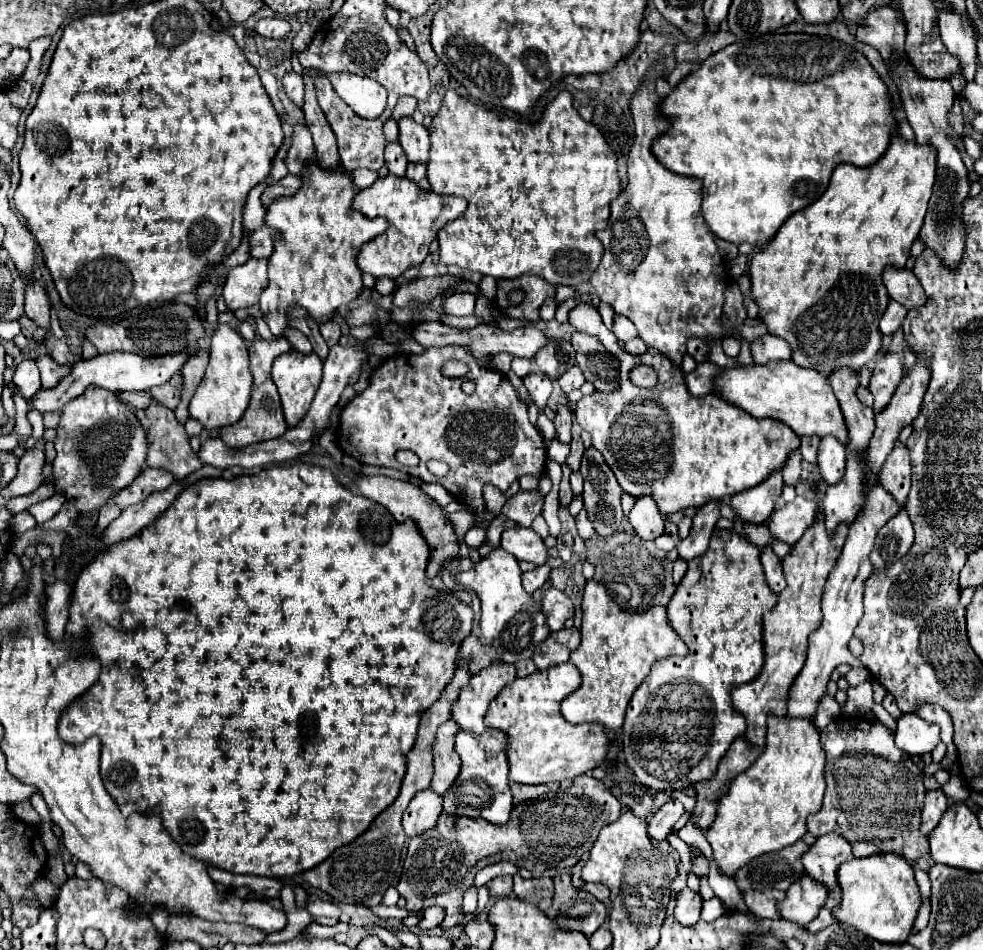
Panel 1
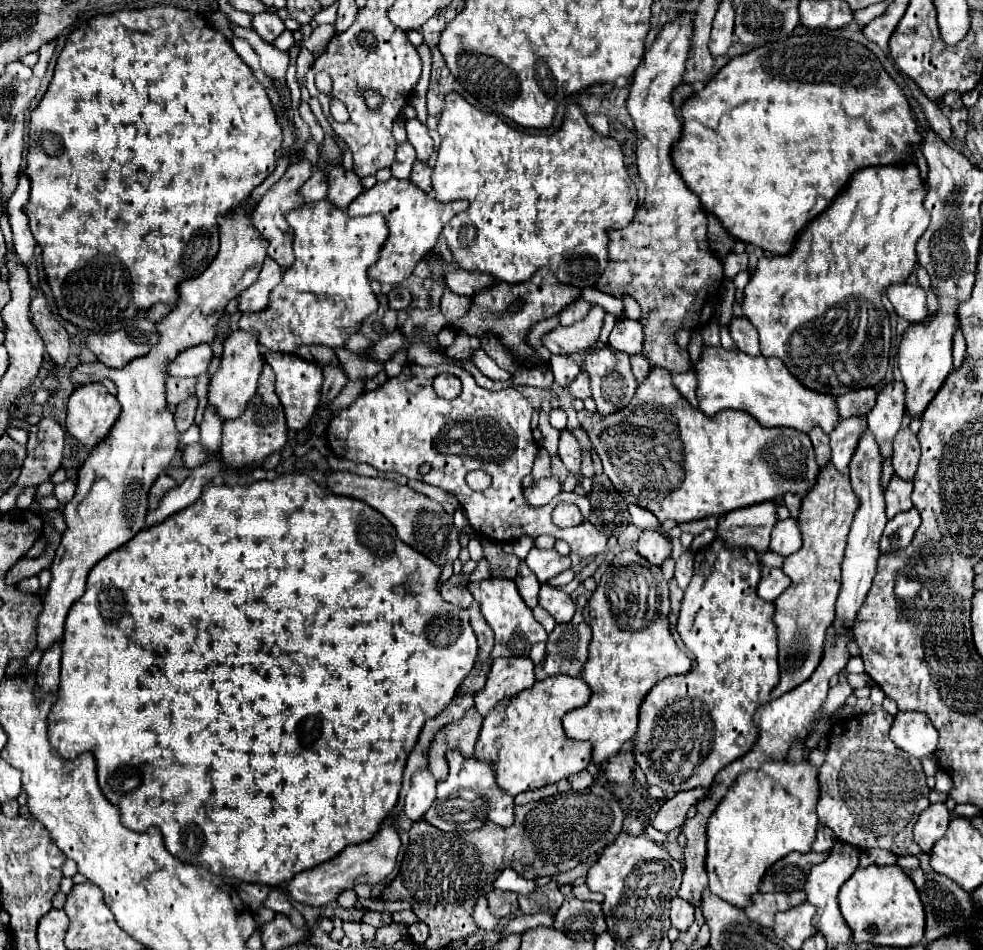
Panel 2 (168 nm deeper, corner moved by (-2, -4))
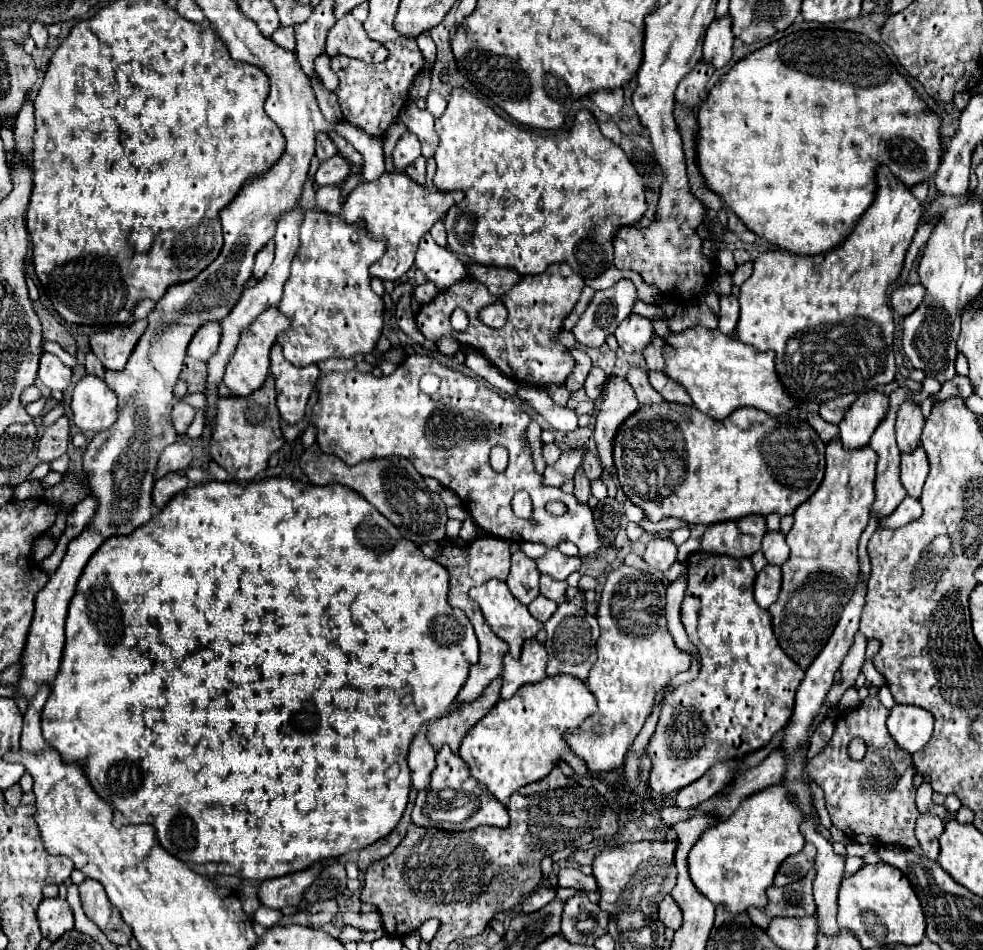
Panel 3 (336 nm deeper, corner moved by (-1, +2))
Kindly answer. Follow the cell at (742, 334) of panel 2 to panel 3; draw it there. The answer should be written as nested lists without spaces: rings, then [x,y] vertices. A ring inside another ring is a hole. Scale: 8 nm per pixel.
[[[721,296],[721,316],[719,316],[719,330],[727,336],[735,336],[739,320],[739,302],[737,298],[731,296]]]

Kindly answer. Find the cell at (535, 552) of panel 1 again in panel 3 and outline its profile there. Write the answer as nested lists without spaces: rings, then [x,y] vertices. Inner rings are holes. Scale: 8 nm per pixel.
[[[549,548],[541,558],[535,560],[535,564],[541,574],[553,576],[555,580],[565,580],[571,572],[579,570],[581,558],[579,556],[565,556],[557,548]]]

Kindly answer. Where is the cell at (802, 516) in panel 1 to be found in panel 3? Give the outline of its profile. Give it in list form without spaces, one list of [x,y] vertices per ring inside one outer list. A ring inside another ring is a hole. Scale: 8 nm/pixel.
[[[775,530],[775,532],[767,532],[765,538],[763,538],[763,546],[761,546],[765,558],[769,564],[777,564],[781,566],[787,556],[789,556],[789,546],[785,542],[785,534]]]

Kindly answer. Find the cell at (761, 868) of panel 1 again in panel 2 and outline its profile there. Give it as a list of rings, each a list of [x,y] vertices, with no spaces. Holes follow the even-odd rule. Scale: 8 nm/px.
[[[792,852],[786,858],[778,860],[764,876],[762,880],[762,892],[794,892],[802,890],[806,884],[806,878],[810,874],[810,868],[818,862],[822,862],[826,854],[818,852]]]

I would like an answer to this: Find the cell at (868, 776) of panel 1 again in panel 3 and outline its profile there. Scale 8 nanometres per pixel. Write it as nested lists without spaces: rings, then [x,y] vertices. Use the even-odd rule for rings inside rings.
[[[877,696],[863,700],[855,710],[843,714],[837,720],[833,738],[823,748],[823,752],[809,762],[807,770],[811,780],[815,780],[825,792],[827,812],[833,826],[839,828],[851,842],[915,848],[919,844],[913,834],[915,820],[919,816],[919,810],[915,806],[917,788],[913,784],[917,772],[911,754],[901,750],[889,736],[885,726],[887,716],[889,710],[879,702]],[[853,738],[861,738],[867,744],[863,760],[853,760],[849,756],[849,742]],[[855,768],[867,768],[867,774],[863,778],[857,776],[855,780]]]

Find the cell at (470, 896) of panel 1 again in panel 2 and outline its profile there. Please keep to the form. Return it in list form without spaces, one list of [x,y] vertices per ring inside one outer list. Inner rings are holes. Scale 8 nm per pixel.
[[[484,896],[478,898],[478,902],[476,902],[474,920],[476,920],[476,924],[478,924],[482,930],[486,930],[486,932],[492,932],[492,930],[498,926],[498,918],[496,918],[494,914],[490,914],[488,902],[486,902]]]

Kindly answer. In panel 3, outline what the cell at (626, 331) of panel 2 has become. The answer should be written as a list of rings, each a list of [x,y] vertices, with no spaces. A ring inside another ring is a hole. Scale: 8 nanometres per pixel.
[[[631,314],[629,318],[625,318],[615,330],[619,348],[627,354],[641,352],[651,342],[651,336],[653,336],[653,328],[649,318],[643,318],[637,314]]]

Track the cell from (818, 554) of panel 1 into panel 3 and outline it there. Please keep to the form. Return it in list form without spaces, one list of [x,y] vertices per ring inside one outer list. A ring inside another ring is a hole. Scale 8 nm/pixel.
[[[833,438],[827,444],[825,450],[825,478],[817,492],[797,510],[793,512],[795,524],[787,534],[787,544],[791,548],[791,554],[787,562],[781,566],[783,570],[783,588],[775,604],[769,606],[771,618],[773,618],[773,632],[783,648],[783,652],[801,668],[809,668],[809,664],[817,658],[817,652],[825,646],[825,640],[829,640],[829,632],[833,632],[833,624],[837,622],[837,616],[841,614],[841,608],[845,606],[845,600],[849,600],[849,592],[853,592],[853,580],[857,580],[859,562],[857,562],[857,542],[863,534],[869,512],[875,500],[875,462],[877,454],[871,448],[859,448],[857,452],[845,452],[841,448],[841,442]]]

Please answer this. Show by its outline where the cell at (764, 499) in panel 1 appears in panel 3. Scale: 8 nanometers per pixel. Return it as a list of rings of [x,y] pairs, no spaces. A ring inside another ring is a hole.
[[[745,516],[741,520],[707,526],[701,538],[701,550],[733,558],[749,558],[761,548],[765,534],[765,516]]]

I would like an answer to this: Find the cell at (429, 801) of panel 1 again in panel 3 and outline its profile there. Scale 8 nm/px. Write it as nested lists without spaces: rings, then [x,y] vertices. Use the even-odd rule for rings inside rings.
[[[417,734],[409,748],[409,768],[411,768],[411,784],[417,792],[429,788],[429,778],[435,768],[435,752],[423,734]]]

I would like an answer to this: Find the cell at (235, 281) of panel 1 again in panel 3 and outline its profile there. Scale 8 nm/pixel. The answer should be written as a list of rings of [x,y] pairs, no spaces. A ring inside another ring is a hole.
[[[269,240],[269,244],[267,244],[267,246],[257,254],[257,258],[255,258],[253,276],[255,276],[257,280],[263,280],[267,268],[269,268],[271,262],[273,262],[273,256],[275,256],[275,244],[273,244],[273,240]]]

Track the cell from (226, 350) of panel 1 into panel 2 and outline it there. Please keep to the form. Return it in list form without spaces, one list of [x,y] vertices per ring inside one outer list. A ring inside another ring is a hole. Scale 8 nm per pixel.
[[[234,330],[224,344],[224,356],[222,356],[220,370],[214,374],[210,388],[208,388],[208,402],[216,408],[222,420],[238,418],[238,414],[244,412],[248,400],[256,394],[258,376],[262,374],[262,368],[264,368],[264,358],[260,352],[258,334],[246,332],[246,330]]]

